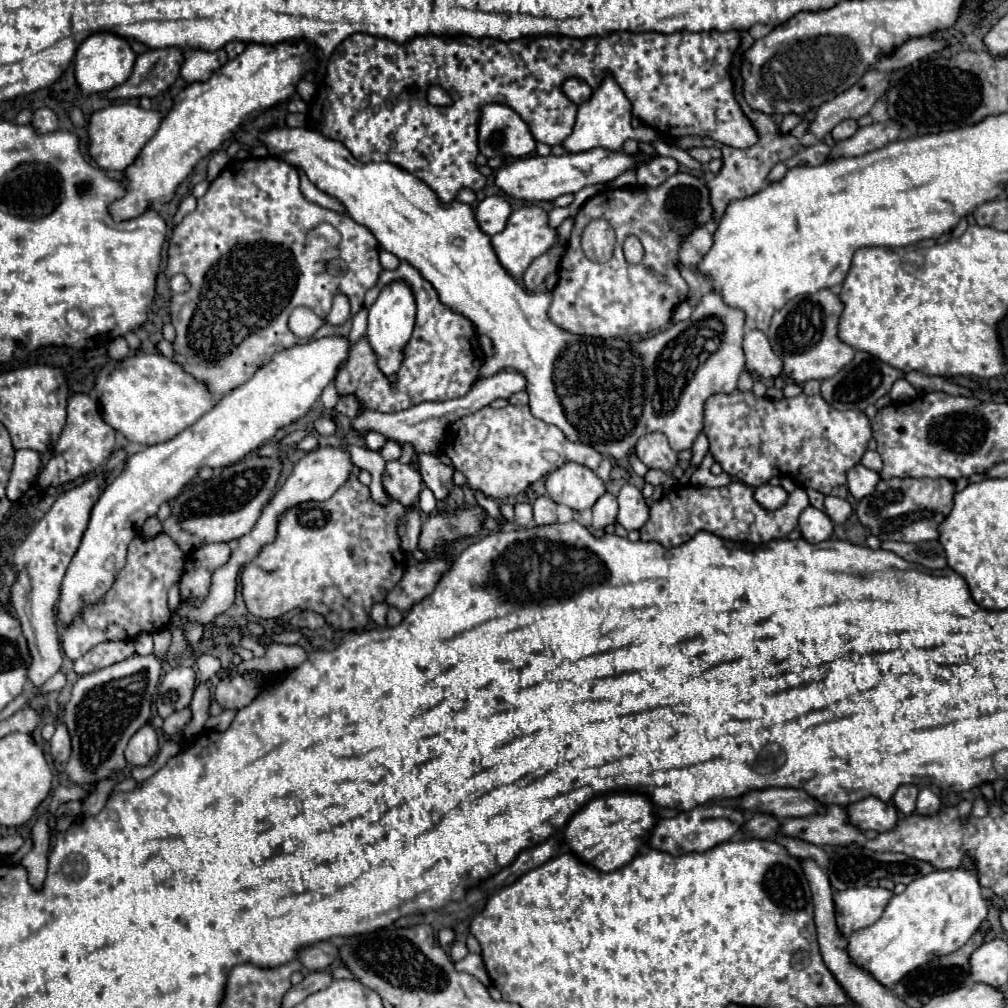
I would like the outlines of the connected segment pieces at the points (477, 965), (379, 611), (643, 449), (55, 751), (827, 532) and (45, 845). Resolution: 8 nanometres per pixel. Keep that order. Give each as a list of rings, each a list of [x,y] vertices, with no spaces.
[[[467,954],[463,960],[455,962],[455,968],[457,968],[459,972],[467,972],[467,974],[475,976],[475,978],[477,978],[479,982],[483,982],[485,986],[491,984],[491,982],[489,982],[489,976],[487,976],[487,970],[485,970],[483,960],[481,960],[479,954]]]
[[[375,604],[375,606],[373,606],[373,610],[371,610],[371,620],[373,620],[377,626],[385,626],[387,610],[389,610],[389,606],[387,606],[387,604]]]
[[[661,432],[641,436],[641,440],[637,440],[635,454],[647,468],[671,470],[677,464],[677,452],[671,450],[667,438]]]
[[[65,724],[57,726],[53,738],[49,740],[49,752],[55,762],[67,762],[67,758],[71,754],[71,740],[69,740],[69,732],[67,732]]]
[[[807,506],[799,516],[799,530],[805,540],[809,540],[811,544],[817,544],[831,536],[833,522],[825,512],[821,512],[813,506]]]
[[[47,814],[37,820],[31,830],[33,846],[30,852],[21,860],[21,866],[29,872],[29,884],[33,888],[41,888],[45,882],[47,872],[47,854],[49,854],[49,828],[47,828]]]

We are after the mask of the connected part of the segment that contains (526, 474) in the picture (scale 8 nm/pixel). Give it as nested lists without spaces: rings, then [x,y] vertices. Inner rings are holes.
[[[511,404],[501,410],[485,406],[475,414],[455,420],[447,432],[443,452],[451,458],[455,470],[465,474],[469,488],[481,490],[495,500],[517,496],[529,484],[557,470],[567,460],[579,462],[591,470],[595,470],[601,460],[595,448],[571,442],[557,426],[535,418],[529,406]]]

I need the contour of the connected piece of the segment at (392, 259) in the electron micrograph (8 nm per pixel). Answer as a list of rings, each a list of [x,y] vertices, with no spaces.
[[[381,250],[381,252],[379,252],[379,262],[381,262],[381,266],[383,266],[385,270],[395,270],[397,264],[399,264],[399,258],[397,258],[395,254],[387,252],[387,250]]]

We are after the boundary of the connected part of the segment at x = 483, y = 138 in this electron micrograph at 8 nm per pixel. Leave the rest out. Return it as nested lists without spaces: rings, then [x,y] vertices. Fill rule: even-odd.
[[[487,104],[481,108],[479,150],[493,158],[523,158],[535,152],[535,138],[529,126],[515,110],[505,104]]]

